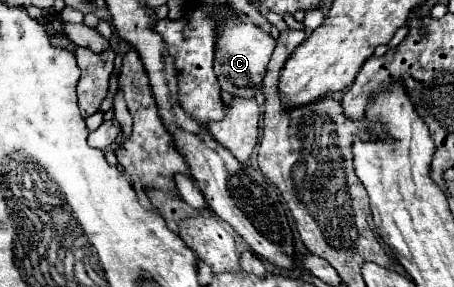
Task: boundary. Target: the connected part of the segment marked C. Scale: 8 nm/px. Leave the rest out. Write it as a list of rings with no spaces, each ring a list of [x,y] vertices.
[[[244,17],[234,19],[234,23],[230,23],[226,31],[222,31],[222,39],[218,41],[218,53],[214,59],[214,71],[222,91],[230,93],[232,97],[254,99],[256,93],[262,89],[262,79],[266,75],[266,67],[272,57],[274,45],[276,41],[274,37],[270,37],[270,33],[264,33]]]

